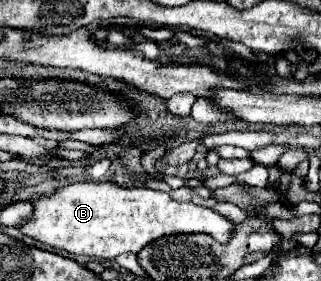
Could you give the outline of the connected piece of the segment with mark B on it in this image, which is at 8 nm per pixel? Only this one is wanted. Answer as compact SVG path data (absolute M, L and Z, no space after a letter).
M74 182L34 202L32 222L22 226L26 236L40 240L56 250L70 254L88 254L98 258L116 258L122 252L138 254L146 244L168 234L210 234L226 244L234 234L234 222L214 208L178 202L168 192L150 188L120 188L112 182Z

